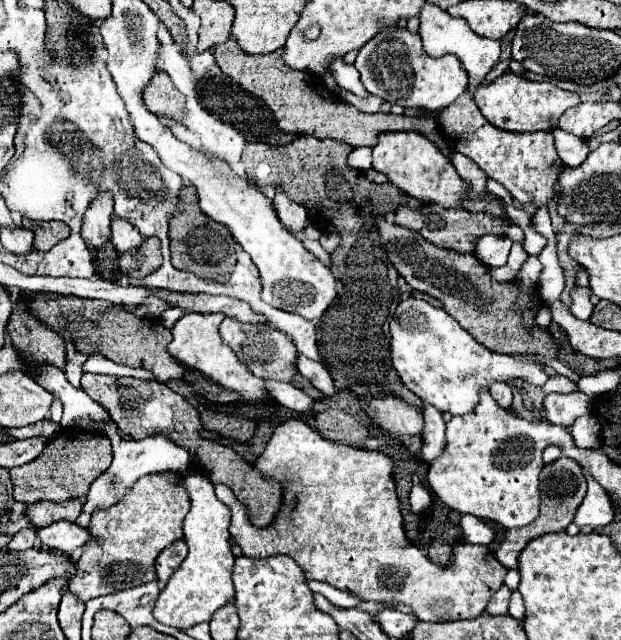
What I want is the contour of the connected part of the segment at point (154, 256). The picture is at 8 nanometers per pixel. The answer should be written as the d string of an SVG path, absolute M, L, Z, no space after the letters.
M147 238L137 254L121 254L119 256L119 268L125 276L143 278L153 274L163 264L161 256L161 242L159 238Z

